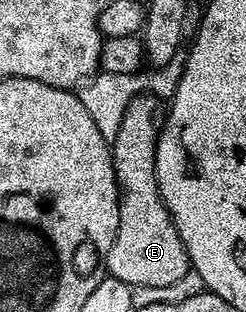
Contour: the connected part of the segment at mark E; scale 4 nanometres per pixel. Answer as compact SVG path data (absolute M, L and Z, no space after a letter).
M137 96L125 105L119 134L111 141L113 169L117 175L119 202L119 230L115 242L105 259L108 275L112 279L139 286L171 286L191 270L189 255L171 222L171 214L159 194L155 158L157 139L165 125L166 105L157 96Z

